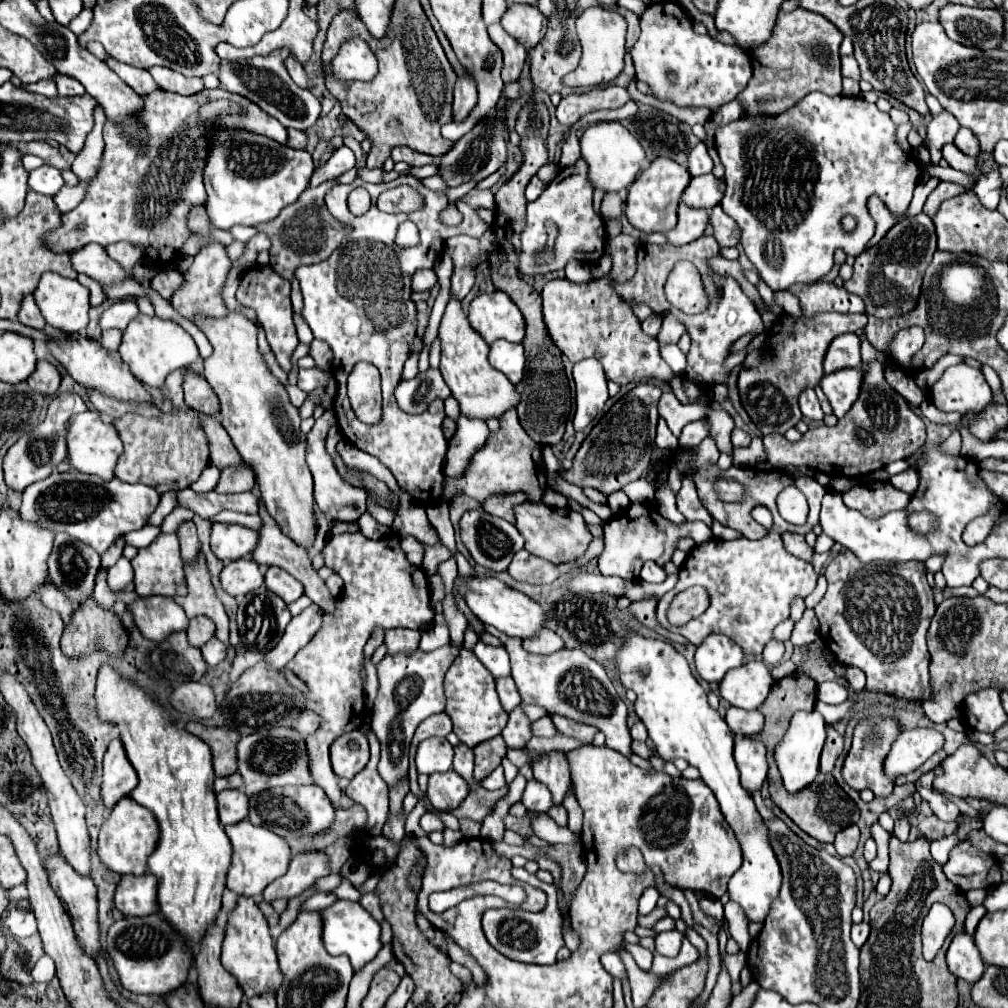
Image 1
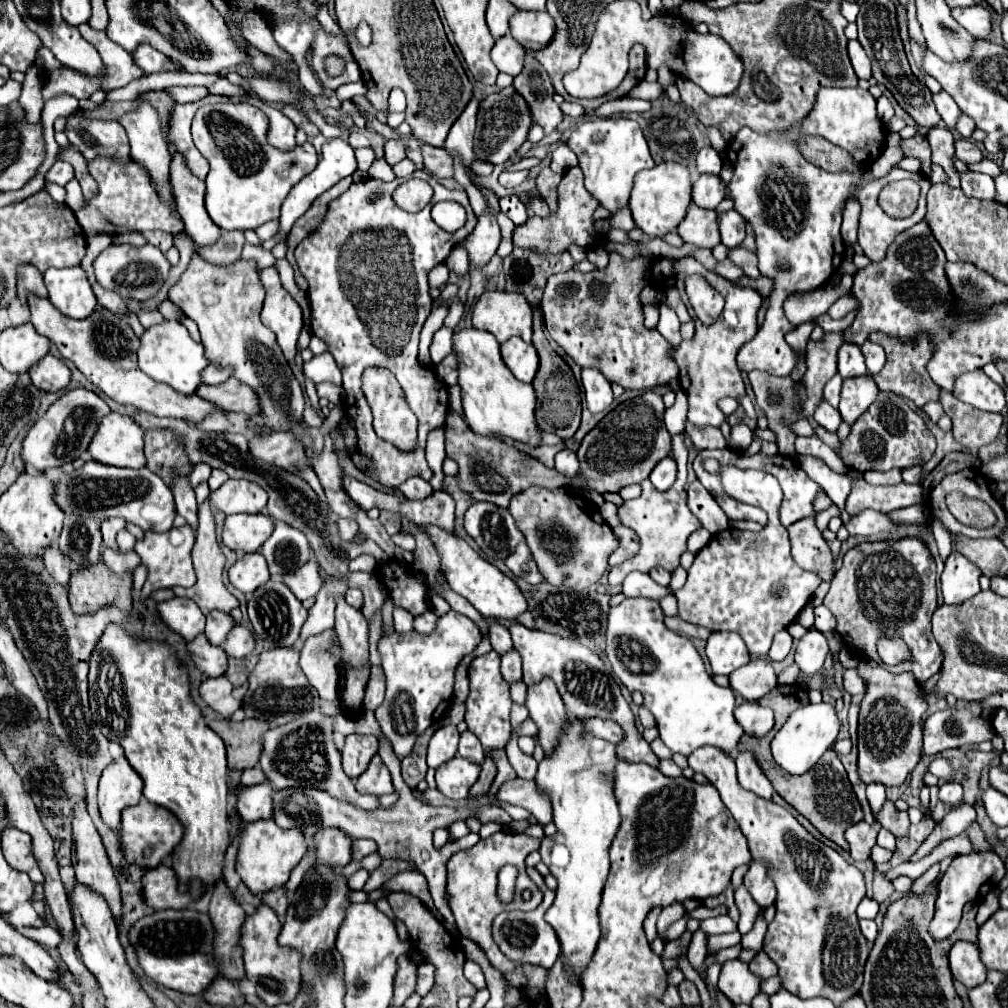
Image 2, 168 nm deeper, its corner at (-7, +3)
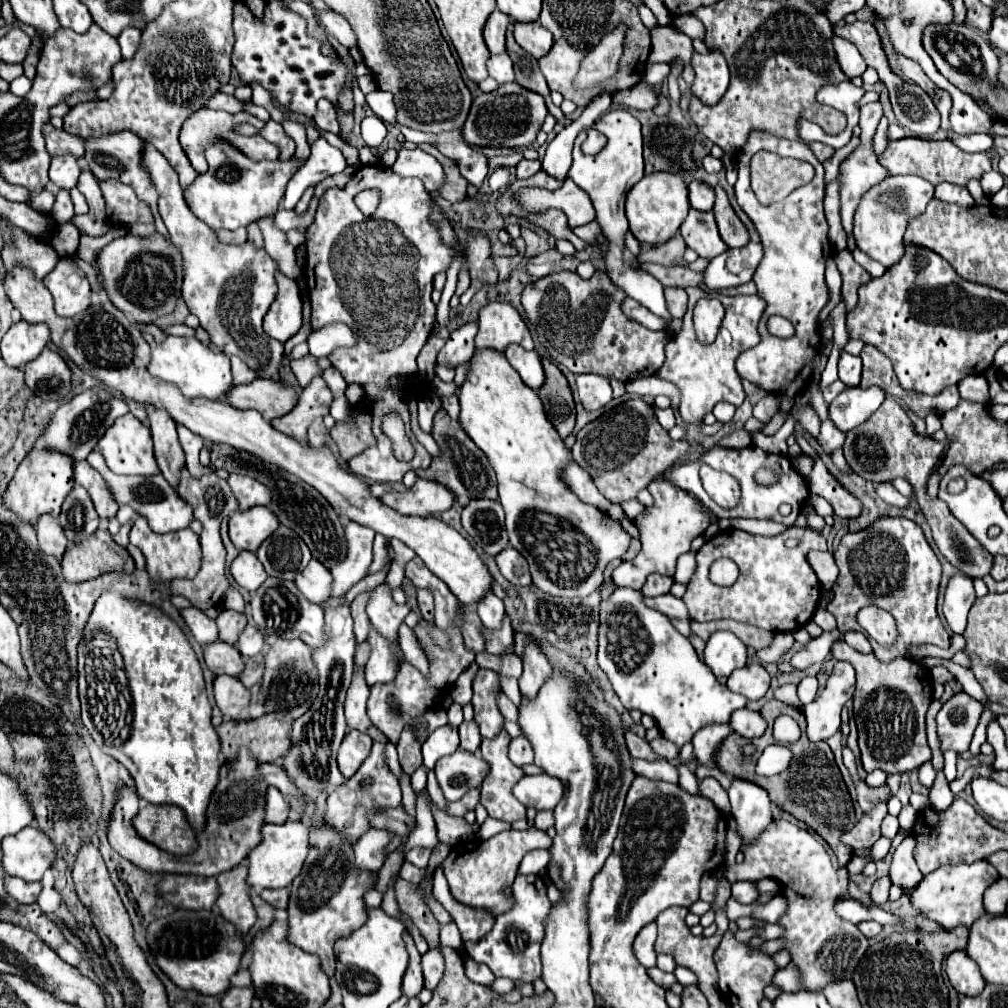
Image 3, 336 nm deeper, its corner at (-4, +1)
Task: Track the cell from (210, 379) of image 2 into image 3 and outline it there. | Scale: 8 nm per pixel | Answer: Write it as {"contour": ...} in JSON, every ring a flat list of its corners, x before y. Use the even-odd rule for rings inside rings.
{"contour":[[230,357,230,359,232,359,232,373,234,373,236,383,250,383,258,377,258,373,250,369,240,357]]}

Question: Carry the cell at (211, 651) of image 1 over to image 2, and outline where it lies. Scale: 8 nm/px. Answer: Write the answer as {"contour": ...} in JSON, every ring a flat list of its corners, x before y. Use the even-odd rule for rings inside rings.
{"contour":[[233,627,221,645,221,649,227,653,227,657,245,657,253,651,255,647,255,637,249,629,245,627]]}

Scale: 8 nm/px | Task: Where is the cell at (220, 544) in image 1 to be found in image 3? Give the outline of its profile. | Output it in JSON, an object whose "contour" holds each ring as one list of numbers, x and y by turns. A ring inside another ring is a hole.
{"contour":[[254,507,248,511,236,511,230,517,230,539,236,549,256,551,258,545,280,527,278,517,268,507]]}

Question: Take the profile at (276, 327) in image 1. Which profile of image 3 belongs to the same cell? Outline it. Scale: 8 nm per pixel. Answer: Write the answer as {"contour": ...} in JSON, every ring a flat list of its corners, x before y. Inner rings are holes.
{"contour":[[278,273,278,295,264,317,264,331,268,337,286,343,302,327,302,299,296,281]]}

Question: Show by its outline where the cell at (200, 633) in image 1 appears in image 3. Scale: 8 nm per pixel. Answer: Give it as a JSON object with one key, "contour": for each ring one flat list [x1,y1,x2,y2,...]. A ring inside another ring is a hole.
{"contour":[[224,609,218,617,216,617,218,629,220,629,220,641,234,645,240,637,240,633,246,627,246,615,238,613,238,611,228,611]]}

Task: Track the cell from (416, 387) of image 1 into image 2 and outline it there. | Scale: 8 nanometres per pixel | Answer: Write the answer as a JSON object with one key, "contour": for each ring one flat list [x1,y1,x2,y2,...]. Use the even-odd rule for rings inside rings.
{"contour":[[447,355,439,365,435,365,435,372,441,381,447,386,457,385,457,367,455,367,455,355]]}

